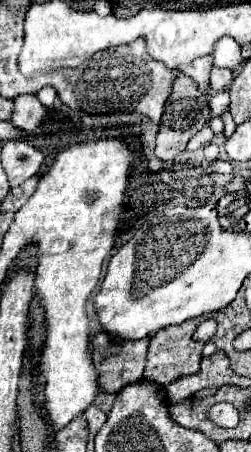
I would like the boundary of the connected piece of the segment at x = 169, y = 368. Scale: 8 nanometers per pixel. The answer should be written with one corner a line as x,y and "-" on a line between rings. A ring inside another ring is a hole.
203,316
187,320
187,324
177,324
175,328
159,330
151,338
151,346
149,346
149,352
147,352
147,364
145,364
143,378
151,380
151,382
157,382
161,386
167,386
167,384
171,384
173,380
177,380
181,376
199,372
202,349
205,342
193,342
191,340
191,336
193,336
195,328
199,326
199,322
203,322

